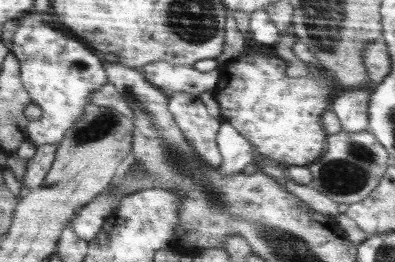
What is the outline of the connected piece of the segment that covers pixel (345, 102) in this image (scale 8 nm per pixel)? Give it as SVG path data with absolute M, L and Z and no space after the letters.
M373 83L353 89L339 90L332 101L332 111L339 115L344 133L359 133L366 131L369 123L369 98L373 91Z

